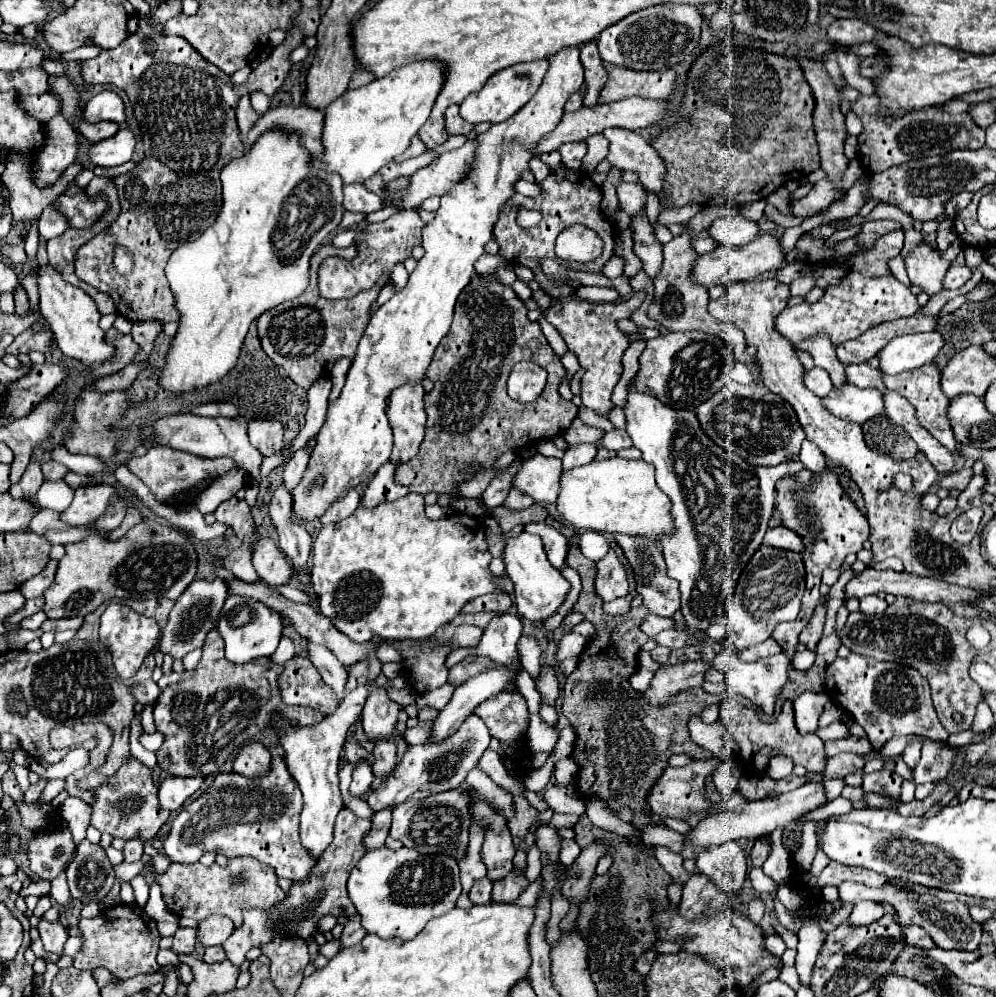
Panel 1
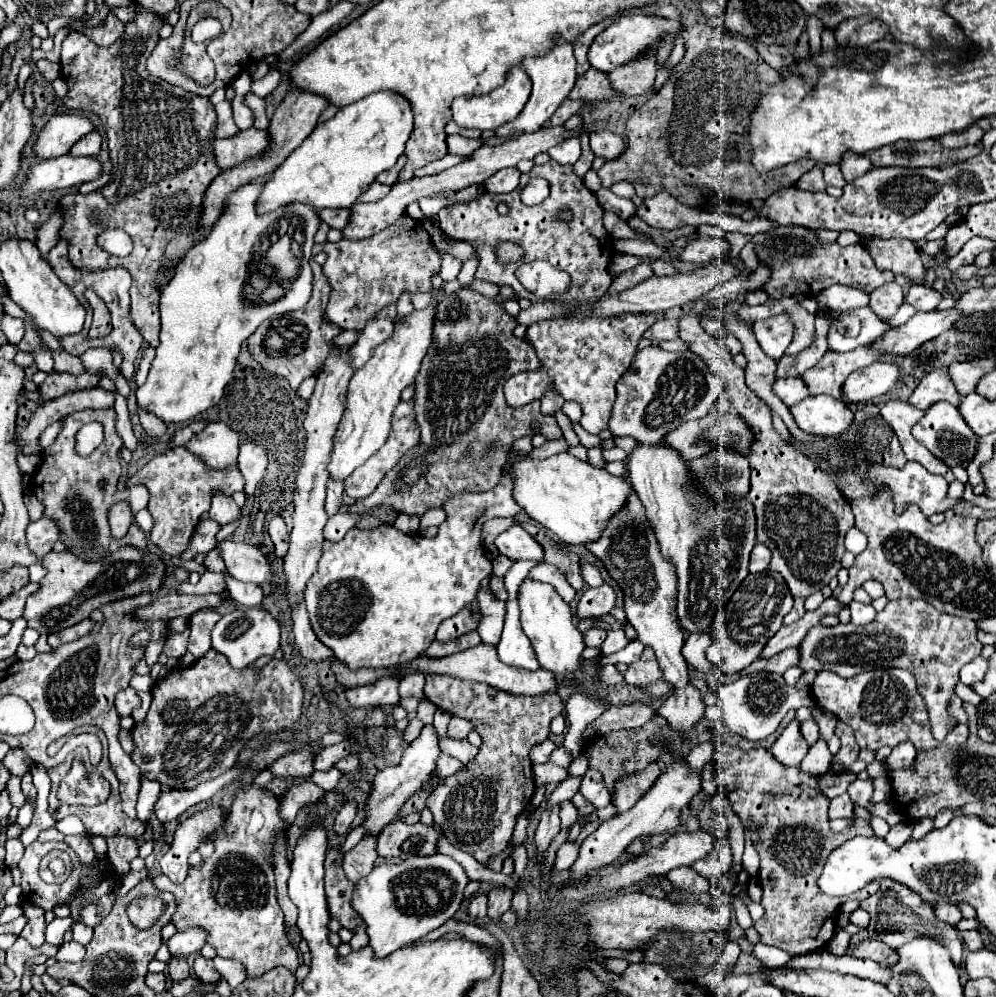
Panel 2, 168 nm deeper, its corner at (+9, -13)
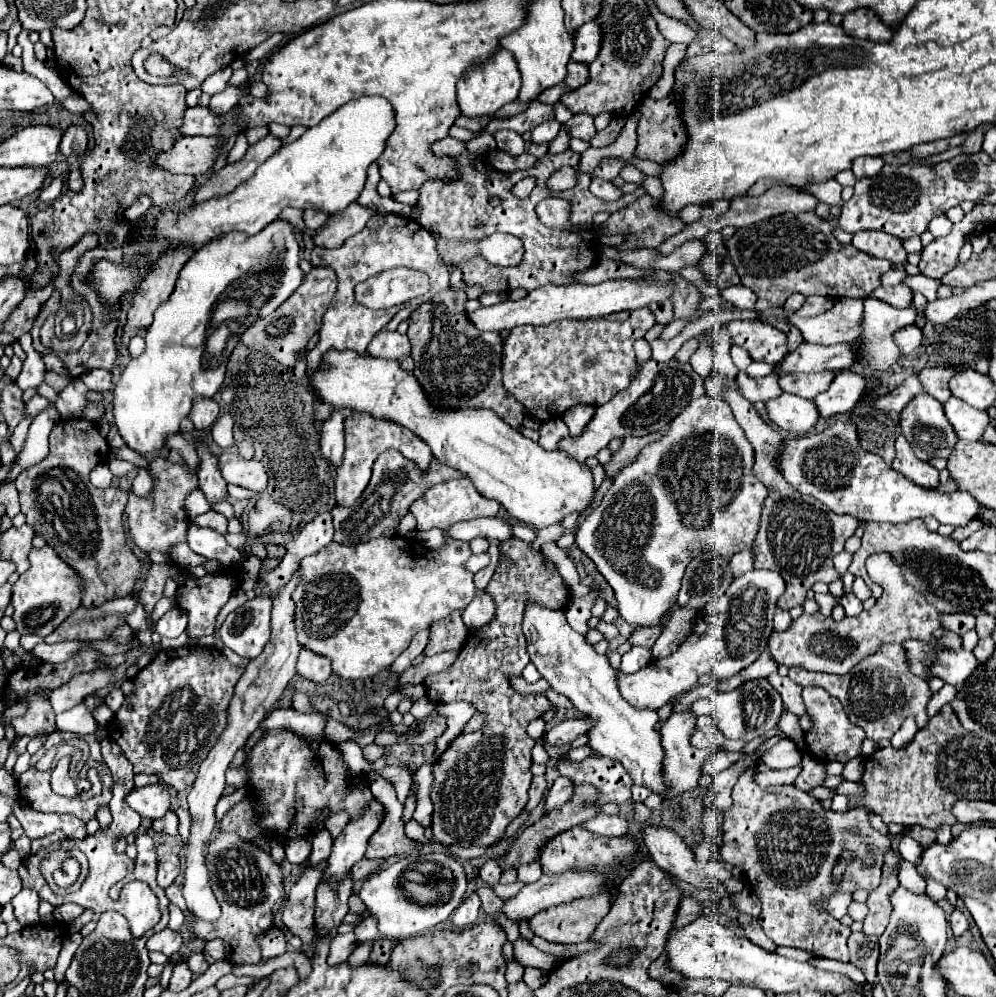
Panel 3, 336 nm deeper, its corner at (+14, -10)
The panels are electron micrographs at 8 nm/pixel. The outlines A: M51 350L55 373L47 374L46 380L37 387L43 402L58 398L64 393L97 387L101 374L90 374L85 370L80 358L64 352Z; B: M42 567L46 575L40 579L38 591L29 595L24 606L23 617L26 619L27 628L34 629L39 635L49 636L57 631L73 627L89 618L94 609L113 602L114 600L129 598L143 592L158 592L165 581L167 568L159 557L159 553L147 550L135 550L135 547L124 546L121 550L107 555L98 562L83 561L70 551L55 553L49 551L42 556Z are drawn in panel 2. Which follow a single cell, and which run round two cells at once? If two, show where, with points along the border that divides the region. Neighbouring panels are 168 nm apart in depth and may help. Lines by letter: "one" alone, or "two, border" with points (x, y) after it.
A: two, border (55, 371), (74, 375), (85, 371)
B: one

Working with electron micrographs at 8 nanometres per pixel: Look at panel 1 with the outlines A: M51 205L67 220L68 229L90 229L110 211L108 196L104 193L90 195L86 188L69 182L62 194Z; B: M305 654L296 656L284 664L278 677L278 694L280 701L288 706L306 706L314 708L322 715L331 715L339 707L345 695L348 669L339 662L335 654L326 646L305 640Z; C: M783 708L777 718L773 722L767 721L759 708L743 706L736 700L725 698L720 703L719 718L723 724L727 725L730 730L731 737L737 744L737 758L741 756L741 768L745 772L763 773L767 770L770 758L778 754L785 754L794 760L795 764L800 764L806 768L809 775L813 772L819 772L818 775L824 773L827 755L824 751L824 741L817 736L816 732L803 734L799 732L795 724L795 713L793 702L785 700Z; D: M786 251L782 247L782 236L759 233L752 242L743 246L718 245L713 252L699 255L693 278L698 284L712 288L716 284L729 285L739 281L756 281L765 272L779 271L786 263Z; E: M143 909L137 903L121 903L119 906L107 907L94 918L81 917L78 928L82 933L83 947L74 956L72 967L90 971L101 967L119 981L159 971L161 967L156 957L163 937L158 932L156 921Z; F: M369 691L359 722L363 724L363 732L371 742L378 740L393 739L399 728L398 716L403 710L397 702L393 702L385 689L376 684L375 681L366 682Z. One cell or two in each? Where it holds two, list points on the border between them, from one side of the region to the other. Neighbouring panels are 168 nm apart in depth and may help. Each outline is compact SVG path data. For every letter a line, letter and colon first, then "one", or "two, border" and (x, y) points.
A: one
B: two, border (305, 654), (314, 665), (320, 677), (336, 694), (339, 701)
C: one
D: one
E: one
F: one

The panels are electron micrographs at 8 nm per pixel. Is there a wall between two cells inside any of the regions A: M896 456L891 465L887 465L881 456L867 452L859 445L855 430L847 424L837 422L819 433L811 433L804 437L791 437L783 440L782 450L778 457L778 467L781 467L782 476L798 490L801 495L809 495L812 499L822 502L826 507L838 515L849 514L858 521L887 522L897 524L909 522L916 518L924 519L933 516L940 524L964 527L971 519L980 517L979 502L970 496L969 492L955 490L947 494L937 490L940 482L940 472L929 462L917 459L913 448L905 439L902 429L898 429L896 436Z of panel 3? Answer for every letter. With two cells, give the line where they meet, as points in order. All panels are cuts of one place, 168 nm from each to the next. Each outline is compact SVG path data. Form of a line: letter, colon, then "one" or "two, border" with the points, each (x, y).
A: two, border (891, 465), (895, 470), (920, 486), (935, 487)

